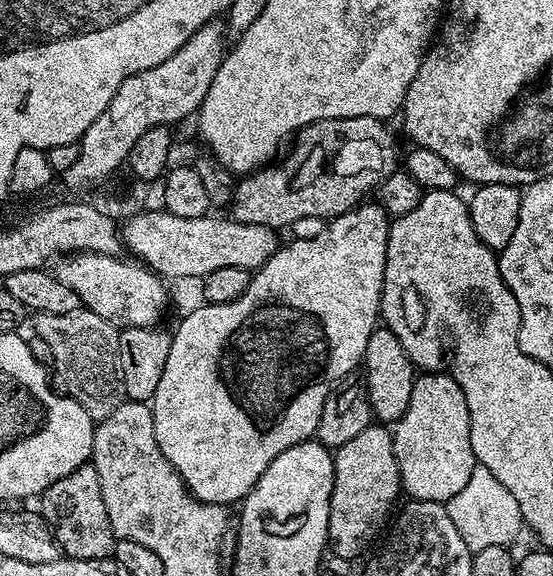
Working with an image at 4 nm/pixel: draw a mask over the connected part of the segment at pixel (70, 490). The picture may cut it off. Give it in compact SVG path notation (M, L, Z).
M85 462L73 469L69 477L53 481L53 485L43 491L38 503L43 520L51 527L59 542L59 550L66 558L110 559L114 556L117 540L105 509L105 497L101 497L101 477L97 477L94 463Z

